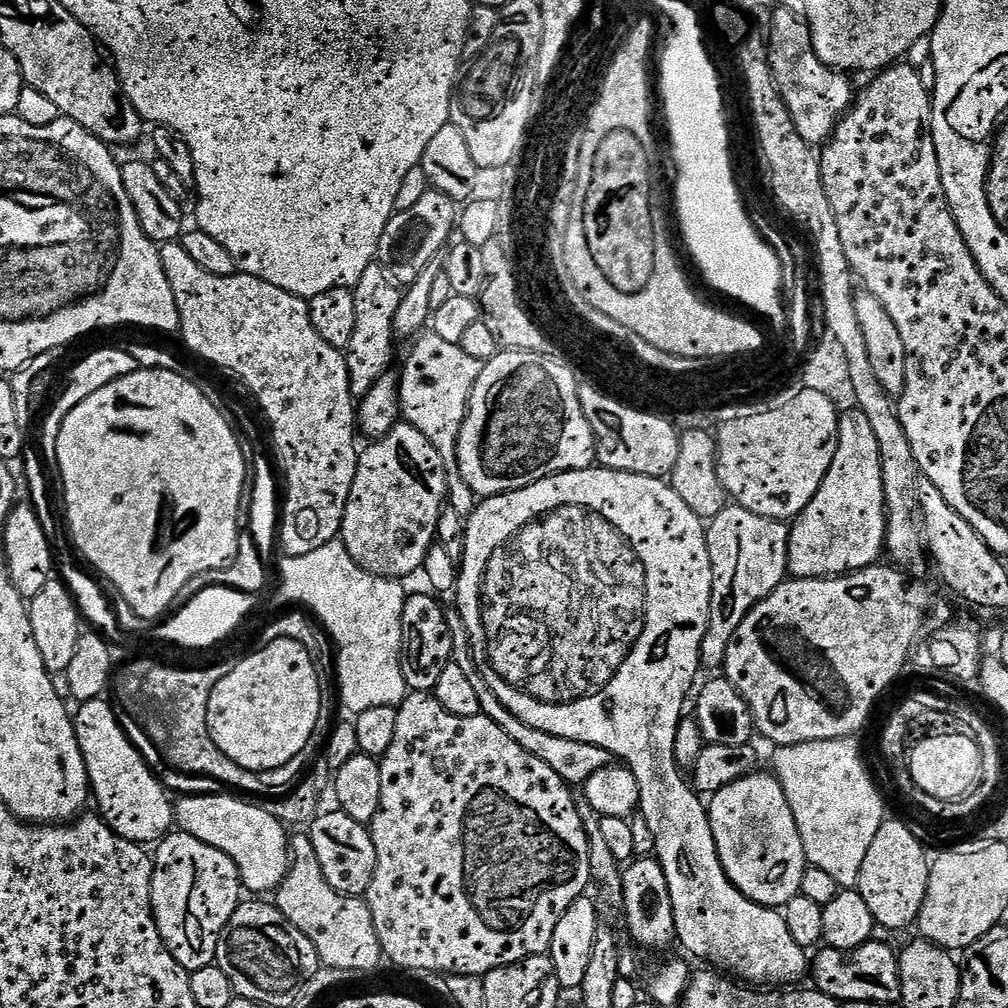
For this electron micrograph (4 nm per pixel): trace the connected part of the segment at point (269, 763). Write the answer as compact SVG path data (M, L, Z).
M294 639L270 642L260 646L237 665L221 681L216 682L208 696L209 734L217 749L245 770L261 774L287 769L289 762L302 754L314 734L320 710L320 680L316 672L317 661Z

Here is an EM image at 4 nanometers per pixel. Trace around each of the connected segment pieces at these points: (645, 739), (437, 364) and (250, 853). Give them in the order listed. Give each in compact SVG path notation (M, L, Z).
M593 466L554 474L522 490L481 499L464 525L465 552L458 564L460 577L454 593L456 599L454 608L459 612L466 626L470 644L474 650L481 650L480 648L484 646L486 648L488 644L485 638L488 628L484 625L486 614L479 593L479 584L483 568L486 567L488 559L493 557L494 550L498 550L510 538L514 538L514 534L518 534L531 520L537 520L539 516L546 516L550 510L558 510L566 506L588 508L599 516L604 516L606 522L613 524L628 540L636 552L636 557L643 562L647 580L647 612L641 636L605 688L592 696L584 696L569 704L551 704L535 700L529 692L517 688L506 678L502 678L502 674L498 674L498 670L491 666L483 669L487 685L494 690L494 694L498 694L498 700L516 718L522 718L522 722L526 722L526 726L534 730L542 730L546 734L555 734L558 738L570 738L570 742L590 742L590 746L602 746L602 750L606 750L617 761L623 762L632 769L640 787L639 811L650 822L650 830L654 830L655 859L660 861L666 874L666 882L670 886L678 944L681 944L690 955L705 960L708 963L705 965L716 970L726 970L729 977L745 985L795 985L792 984L795 980L809 975L809 953L802 946L798 946L798 942L794 942L783 915L777 909L763 908L761 904L756 904L750 898L743 896L732 885L732 879L724 872L722 862L716 853L716 843L708 821L705 801L701 799L695 787L689 783L685 773L675 762L675 734L678 732L680 720L686 716L684 703L687 702L688 695L690 695L689 700L693 695L692 683L695 682L700 668L702 669L700 651L702 638L706 638L706 630L710 622L712 583L716 576L712 573L705 521L701 520L698 514L694 514L694 510L690 510L690 506L686 506L682 498L678 498L671 483L658 476L643 476L619 472L613 468Z
M434 334L421 335L416 342L404 364L404 373L398 376L400 410L407 423L430 438L432 445L440 452L440 457L445 462L452 462L456 458L458 438L482 364L470 358L470 354L466 354L459 344L445 342Z
M236 794L230 795L234 796L184 796L180 801L177 799L174 804L175 827L181 832L198 838L198 842L206 842L210 846L222 850L222 854L226 854L234 862L240 875L241 885L247 891L248 888L252 891L249 893L264 894L260 892L268 891L271 893L280 887L280 883L288 873L290 863L289 829L281 824L278 818L274 818L274 814L266 814L266 810L262 810L256 804L251 804L247 798L241 798Z

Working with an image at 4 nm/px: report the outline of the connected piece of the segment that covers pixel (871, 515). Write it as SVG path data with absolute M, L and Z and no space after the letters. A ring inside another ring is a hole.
M851 406L852 408L843 409L840 412L840 425L838 426L838 434L840 441L836 447L834 454L834 462L830 466L830 470L826 474L826 478L822 482L822 486L818 490L818 494L814 494L814 498L806 506L806 510L802 510L791 525L788 533L788 570L789 573L797 580L805 580L806 578L814 578L815 580L827 580L830 576L847 576L849 572L861 572L863 568L873 567L877 563L876 560L880 555L885 555L886 541L888 538L888 510L884 502L884 483L882 482L882 458L878 450L878 438L874 435L874 426L870 426L870 418L866 418L866 414L859 406Z

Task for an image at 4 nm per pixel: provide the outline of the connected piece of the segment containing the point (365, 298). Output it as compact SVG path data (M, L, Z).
M372 263L362 274L362 278L354 289L354 338L350 338L350 346L346 349L348 373L350 374L350 390L353 397L363 398L374 390L374 382L378 378L389 375L392 364L392 347L398 343L394 330L394 314L398 314L401 289L393 284L387 272L379 263Z

